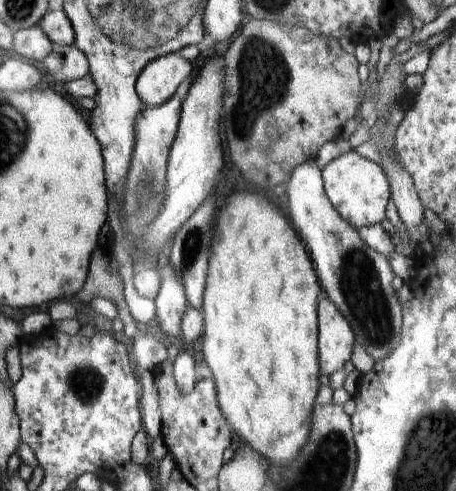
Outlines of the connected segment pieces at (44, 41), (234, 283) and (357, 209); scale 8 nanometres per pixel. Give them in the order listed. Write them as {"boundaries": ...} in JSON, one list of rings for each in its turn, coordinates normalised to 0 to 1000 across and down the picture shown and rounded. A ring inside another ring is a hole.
{"boundaries":[[[[75,51],[33,63],[29,67],[29,94],[31,106],[39,106],[66,122],[79,122],[88,130],[99,114],[105,114],[116,92],[86,51]]],[[[509,391],[496,407],[496,415],[478,428],[474,436],[474,468],[478,477],[469,477],[465,497],[461,497],[461,530],[456,530],[456,554],[450,570],[450,589],[445,599],[445,621],[441,635],[445,637],[445,678],[443,678],[443,723],[450,739],[465,756],[471,792],[476,798],[478,823],[485,841],[493,847],[498,862],[511,880],[555,912],[566,925],[590,937],[590,943],[636,945],[640,933],[649,933],[662,914],[671,908],[682,874],[682,851],[686,845],[689,813],[704,788],[697,770],[704,766],[697,725],[697,642],[695,619],[697,601],[706,591],[695,554],[691,552],[686,530],[667,509],[667,493],[658,493],[658,485],[649,481],[645,460],[636,460],[640,452],[632,452],[632,444],[618,440],[618,432],[588,411],[575,395],[561,391]]],[[[779,305],[741,318],[704,346],[711,383],[728,420],[781,468],[836,454],[855,411],[855,377],[840,342],[816,326],[785,316]]]]}

